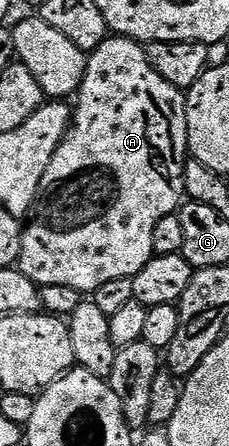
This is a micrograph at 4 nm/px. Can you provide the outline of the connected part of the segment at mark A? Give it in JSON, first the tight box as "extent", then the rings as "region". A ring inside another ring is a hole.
{"extent":[18,35,189,294],"region":[[[108,35],[101,46],[97,46],[87,57],[87,69],[83,85],[79,87],[77,99],[73,104],[71,126],[65,138],[57,146],[53,158],[49,162],[49,170],[45,170],[45,178],[41,178],[39,195],[34,209],[24,227],[23,241],[19,251],[18,271],[25,274],[33,283],[48,288],[49,286],[73,286],[73,290],[84,294],[94,294],[105,282],[113,282],[113,278],[132,278],[155,255],[153,250],[153,229],[161,218],[172,215],[184,203],[183,175],[189,159],[187,146],[187,97],[184,89],[173,86],[173,82],[165,82],[147,57],[147,50],[138,40],[131,40],[127,36]]]}

